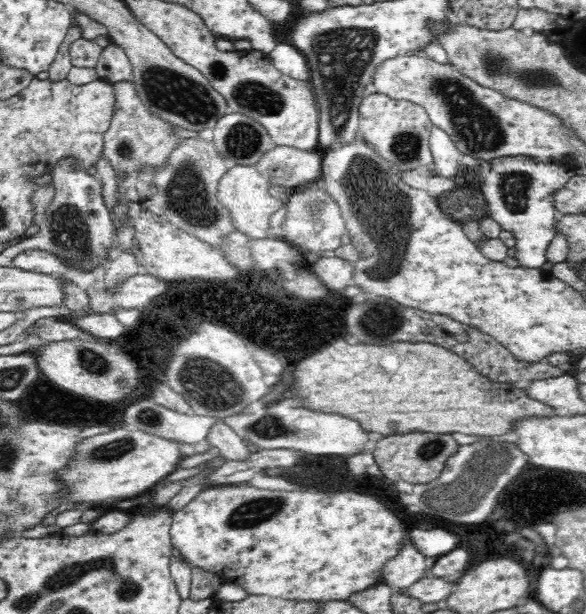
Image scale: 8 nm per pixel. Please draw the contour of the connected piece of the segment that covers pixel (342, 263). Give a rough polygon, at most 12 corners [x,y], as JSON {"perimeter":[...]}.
{"perimeter":[[322,257],[310,270],[329,290],[356,285],[354,263]]}

